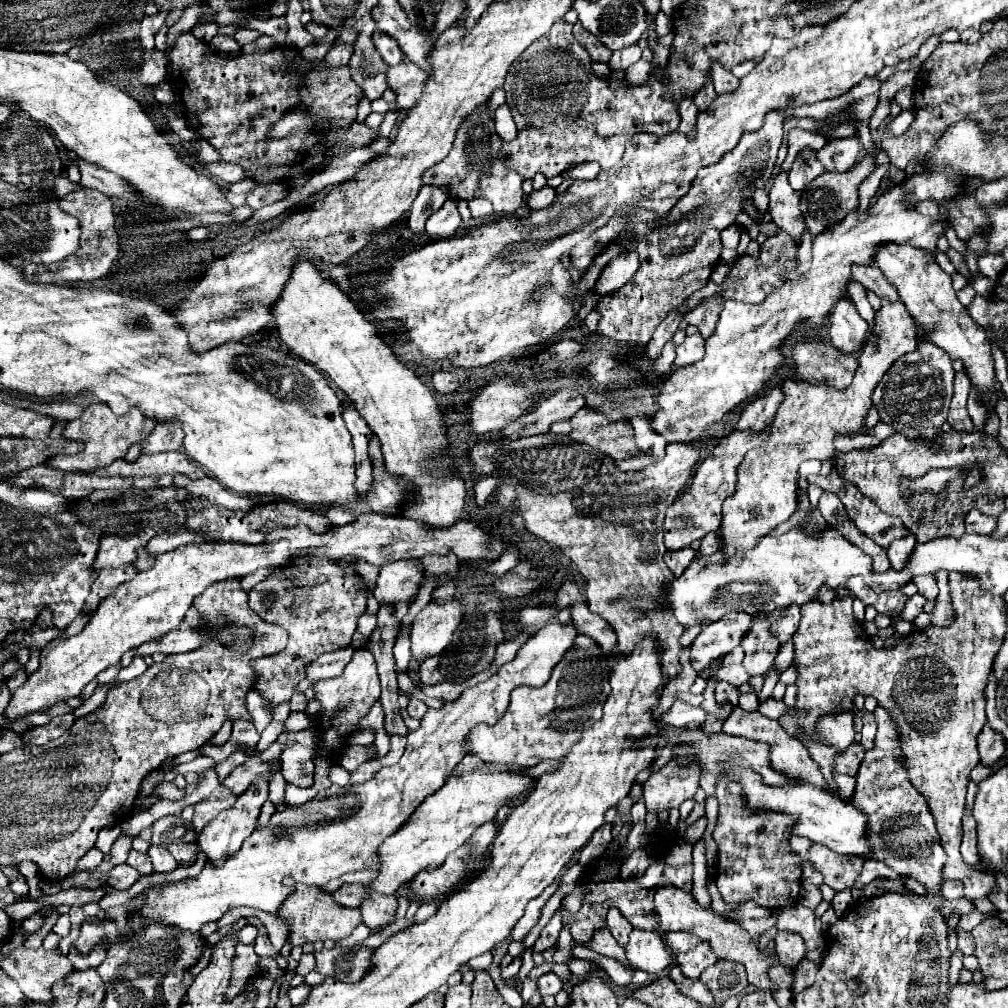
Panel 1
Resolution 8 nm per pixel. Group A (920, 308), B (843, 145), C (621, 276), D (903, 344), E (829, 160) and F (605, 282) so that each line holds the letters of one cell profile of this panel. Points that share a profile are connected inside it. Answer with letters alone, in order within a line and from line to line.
A
B E
C F
D

